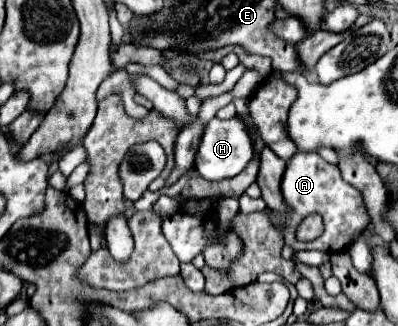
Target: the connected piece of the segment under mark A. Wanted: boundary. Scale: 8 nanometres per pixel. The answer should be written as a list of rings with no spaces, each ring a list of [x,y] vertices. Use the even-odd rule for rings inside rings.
[[[297,151],[287,161],[287,167],[285,167],[285,173],[281,179],[281,195],[289,209],[285,213],[269,211],[271,225],[283,235],[285,245],[293,247],[295,251],[317,249],[317,251],[325,251],[325,253],[341,253],[351,247],[355,235],[359,235],[363,229],[369,227],[369,213],[367,213],[361,191],[351,187],[347,181],[343,181],[339,167],[327,163],[319,153]],[[311,213],[319,213],[323,217],[323,221],[325,221],[323,235],[313,243],[295,243],[297,225],[301,223],[303,217],[307,217]]]

